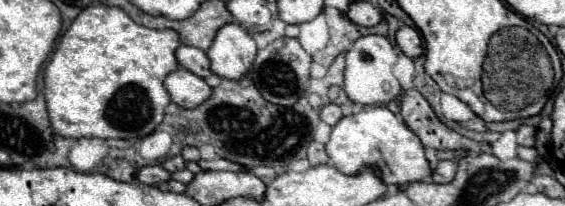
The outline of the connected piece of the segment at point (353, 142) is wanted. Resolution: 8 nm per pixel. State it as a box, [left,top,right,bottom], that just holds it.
[325,106,431,188]

